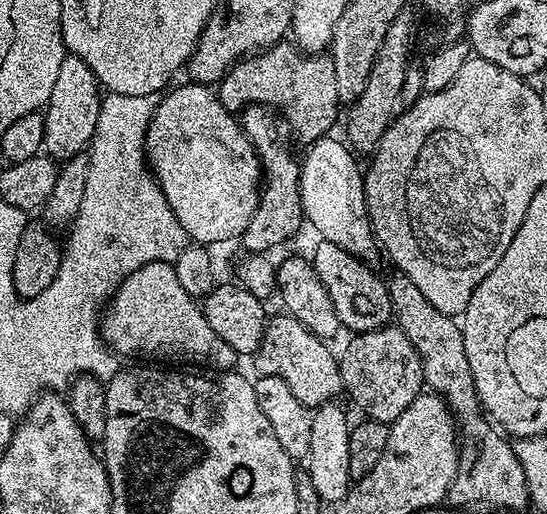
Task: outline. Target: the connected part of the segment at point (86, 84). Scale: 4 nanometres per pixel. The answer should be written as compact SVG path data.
M66 53L63 64L59 67L59 76L51 96L43 107L45 115L44 153L54 160L73 158L82 153L93 141L95 120L99 120L99 108L103 94L99 89L97 77L79 60L79 56Z

